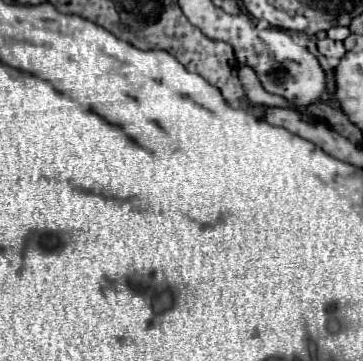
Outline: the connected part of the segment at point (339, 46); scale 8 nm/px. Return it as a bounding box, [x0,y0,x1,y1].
[317,39,345,59]

